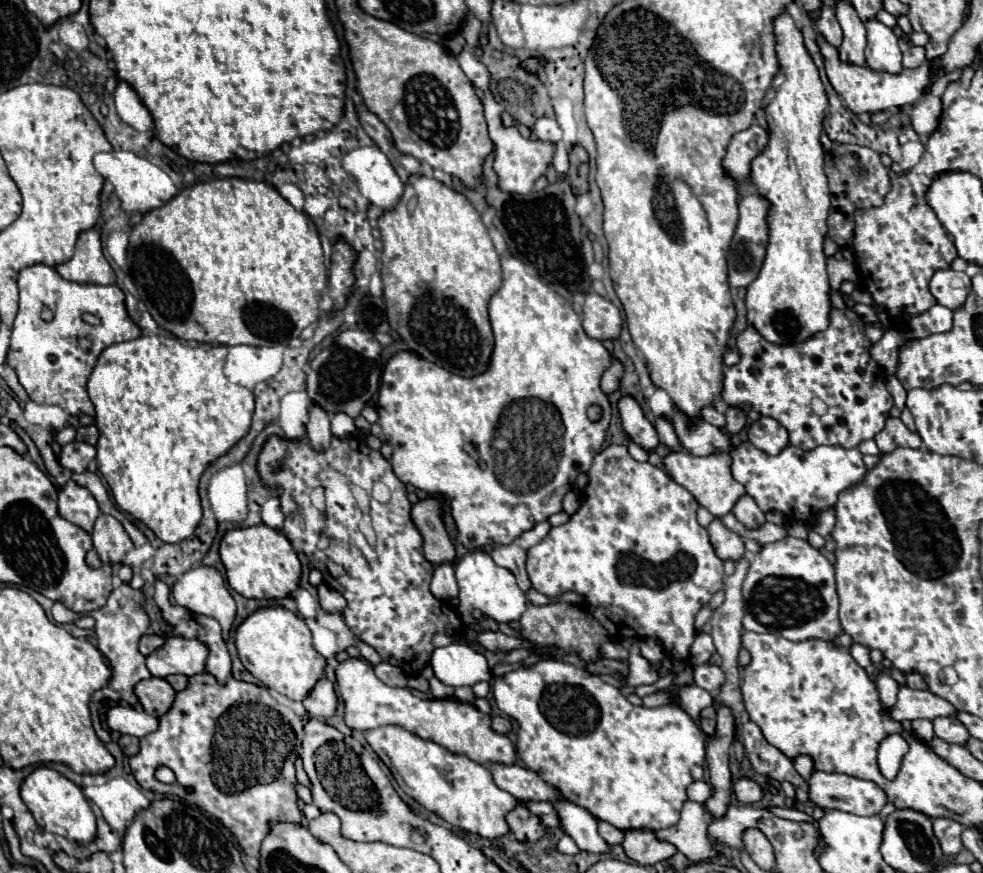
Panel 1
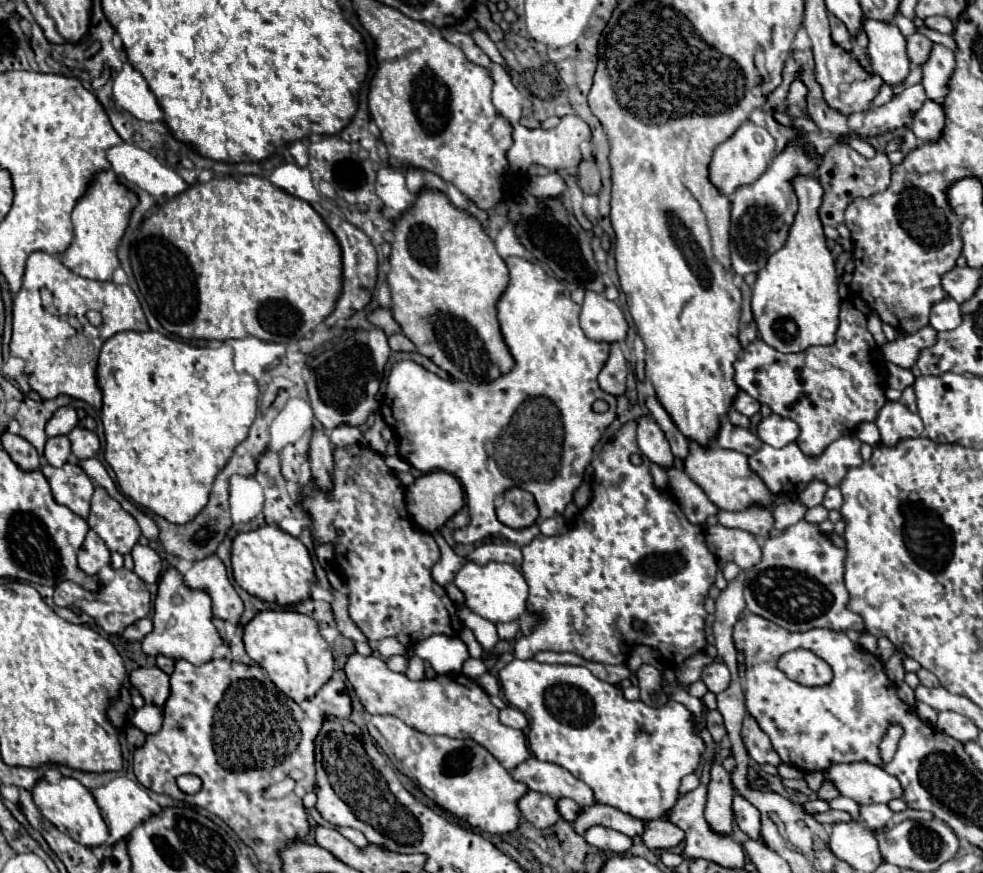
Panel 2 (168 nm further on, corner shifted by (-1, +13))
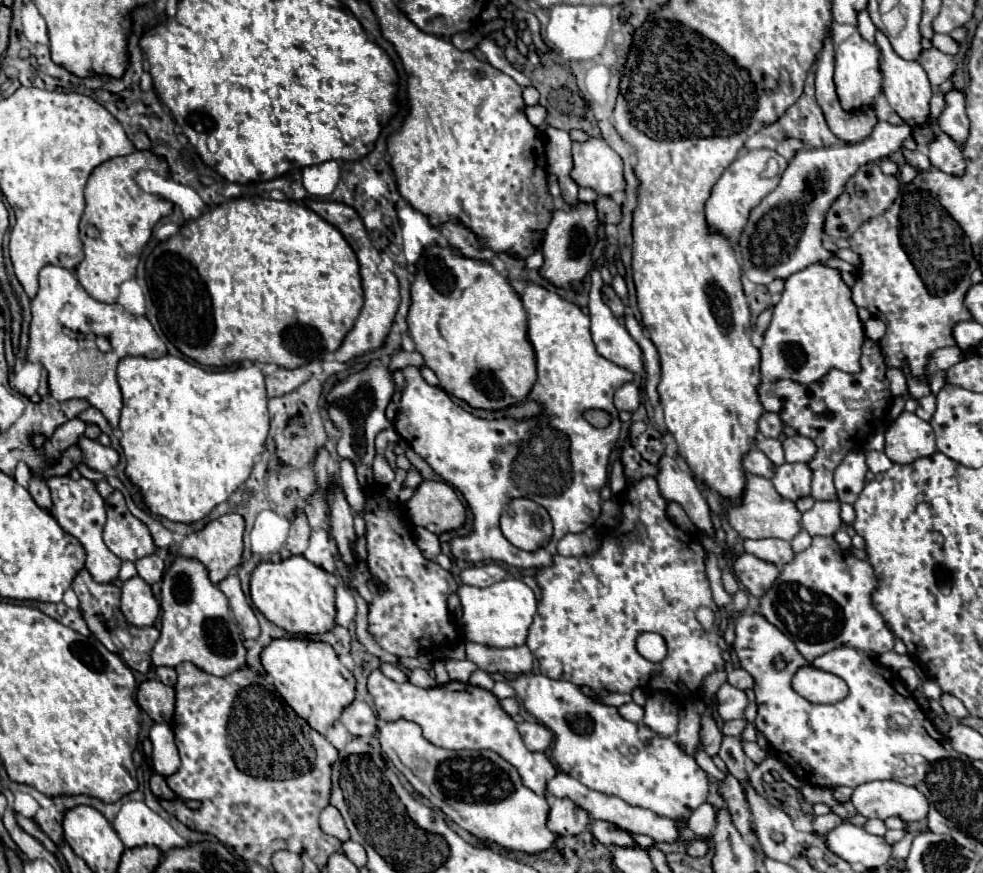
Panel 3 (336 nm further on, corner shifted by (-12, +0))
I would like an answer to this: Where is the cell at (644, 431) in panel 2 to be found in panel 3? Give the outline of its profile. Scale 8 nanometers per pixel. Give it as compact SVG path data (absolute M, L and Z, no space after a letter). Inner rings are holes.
M662 456L662 460L658 462L656 480L658 480L660 492L666 500L674 500L674 502L682 504L686 514L692 518L692 522L700 530L704 530L706 534L714 534L714 528L710 522L710 508L708 508L704 496L700 494L690 472L682 472L674 458Z

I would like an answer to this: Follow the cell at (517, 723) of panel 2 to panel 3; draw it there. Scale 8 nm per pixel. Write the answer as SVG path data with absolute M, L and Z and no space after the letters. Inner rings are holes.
M522 722L518 724L518 732L526 748L534 752L544 752L552 742L552 732L538 722Z

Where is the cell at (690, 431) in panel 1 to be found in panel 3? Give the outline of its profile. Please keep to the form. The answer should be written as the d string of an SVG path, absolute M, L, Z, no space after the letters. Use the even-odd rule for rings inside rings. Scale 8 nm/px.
M752 448L744 460L742 460L742 466L746 472L752 472L752 474L758 474L758 476L764 476L764 478L772 478L774 476L774 464L768 460L768 456L758 450L758 448Z

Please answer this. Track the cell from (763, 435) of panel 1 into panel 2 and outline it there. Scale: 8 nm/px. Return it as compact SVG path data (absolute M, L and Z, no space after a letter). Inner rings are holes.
M771 415L759 423L757 435L761 437L763 443L767 443L771 447L785 447L787 443L793 443L797 439L799 427L791 419Z

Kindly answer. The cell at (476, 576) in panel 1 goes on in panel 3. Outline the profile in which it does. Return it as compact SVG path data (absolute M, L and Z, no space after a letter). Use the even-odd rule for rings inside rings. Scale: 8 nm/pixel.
M506 578L486 588L474 588L470 584L460 584L458 596L460 596L462 610L464 610L460 624L462 624L466 640L486 644L492 648L520 646L526 642L528 628L536 614L536 596L532 588L526 586L522 580Z

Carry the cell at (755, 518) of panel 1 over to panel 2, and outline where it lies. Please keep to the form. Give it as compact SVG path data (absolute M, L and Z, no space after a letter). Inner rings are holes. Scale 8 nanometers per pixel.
M749 507L745 511L739 512L725 512L719 511L717 514L717 521L723 525L723 527L729 527L729 529L743 529L743 531L749 531L757 537L763 537L767 539L769 537L769 531L773 529L775 525L775 519L771 517L773 513L765 507Z

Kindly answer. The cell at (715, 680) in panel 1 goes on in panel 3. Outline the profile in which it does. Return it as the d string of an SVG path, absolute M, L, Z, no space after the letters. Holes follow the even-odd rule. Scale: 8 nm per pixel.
M726 682L716 692L716 704L718 704L718 714L722 716L722 720L734 720L734 718L744 716L748 698L746 698L744 690Z

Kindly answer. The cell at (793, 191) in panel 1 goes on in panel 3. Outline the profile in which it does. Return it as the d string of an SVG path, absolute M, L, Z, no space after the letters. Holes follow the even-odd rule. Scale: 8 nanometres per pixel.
M816 262L784 280L784 292L772 308L772 322L760 348L760 370L768 380L790 378L800 384L820 380L830 368L858 372L864 338L864 326L840 270Z

